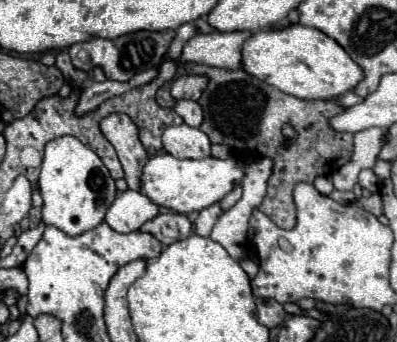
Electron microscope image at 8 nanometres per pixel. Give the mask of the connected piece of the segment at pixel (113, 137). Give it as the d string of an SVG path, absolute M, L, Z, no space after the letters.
M109 114L101 120L101 132L119 156L129 190L139 190L139 176L147 162L147 152L139 140L137 126L127 114Z

